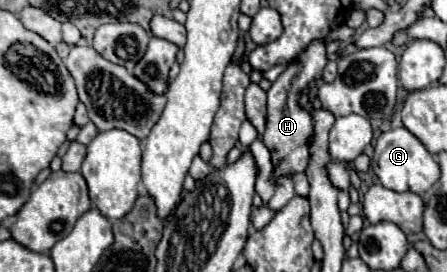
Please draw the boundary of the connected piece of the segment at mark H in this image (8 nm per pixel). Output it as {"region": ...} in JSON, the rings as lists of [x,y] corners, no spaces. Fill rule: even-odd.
{"region":[[[317,40],[313,42],[305,52],[297,56],[297,60],[273,82],[273,86],[267,92],[267,128],[263,134],[265,146],[273,154],[273,164],[275,168],[275,178],[281,174],[297,174],[305,172],[309,164],[309,148],[307,148],[307,138],[313,134],[313,122],[309,112],[301,110],[297,100],[299,100],[299,90],[305,90],[311,80],[317,80],[327,64],[327,54],[325,54],[325,42]]]}

